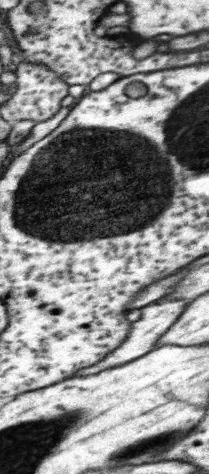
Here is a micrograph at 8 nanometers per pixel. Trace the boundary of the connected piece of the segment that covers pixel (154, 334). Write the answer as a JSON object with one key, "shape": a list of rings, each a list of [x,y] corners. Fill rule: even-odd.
{"shape":[[[163,297],[141,307],[139,319],[131,323],[130,334],[125,336],[123,342],[119,343],[119,346],[115,348],[115,350],[111,351],[110,354],[107,354],[106,358],[95,363],[95,366],[85,367],[83,370],[75,371],[75,375],[71,375],[71,378],[77,378],[77,376],[89,376],[91,374],[96,375],[98,372],[101,372],[101,370],[105,370],[105,368],[113,368],[131,362],[132,360],[147,354],[147,352],[153,349],[155,342],[165,334],[165,330],[167,330],[167,328],[177,320],[177,317],[181,314],[181,311],[183,311],[186,304],[187,301],[185,300],[171,300],[171,298]]]}

